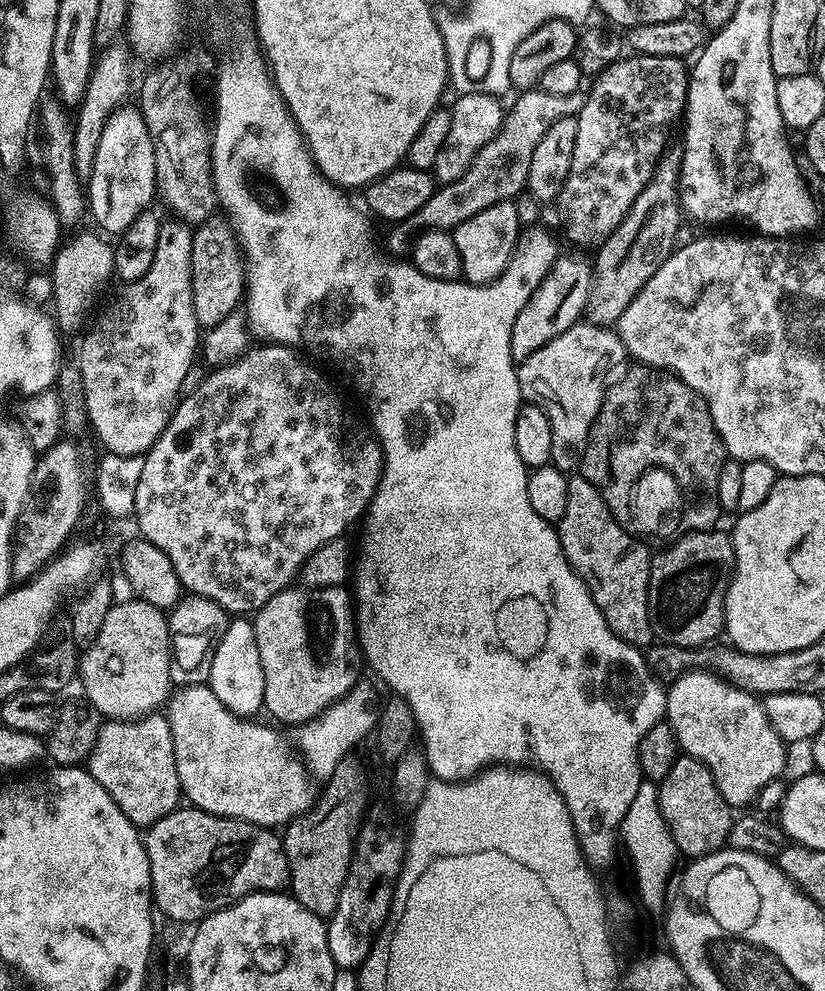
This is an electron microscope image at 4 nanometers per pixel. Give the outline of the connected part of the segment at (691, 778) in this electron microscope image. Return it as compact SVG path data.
M677 755L674 766L670 766L670 774L659 781L658 788L658 816L659 819L664 819L677 853L685 852L688 858L709 856L727 845L734 810L728 805L726 798L722 798L718 786L714 786L714 778L701 760L696 760L693 756Z

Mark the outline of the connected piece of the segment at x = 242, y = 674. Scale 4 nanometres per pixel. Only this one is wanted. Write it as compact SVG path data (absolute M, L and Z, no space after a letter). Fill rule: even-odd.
M248 618L229 619L226 630L214 650L214 666L210 666L209 688L218 694L218 702L236 716L252 718L264 707L266 682L262 674L262 662L258 658L258 642L254 623Z

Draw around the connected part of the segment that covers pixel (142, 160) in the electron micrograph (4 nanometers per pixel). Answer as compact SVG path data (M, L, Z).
M122 106L106 122L98 152L94 154L94 170L86 180L86 204L90 216L96 219L95 227L101 233L122 234L149 207L157 195L154 141L146 130L139 107Z

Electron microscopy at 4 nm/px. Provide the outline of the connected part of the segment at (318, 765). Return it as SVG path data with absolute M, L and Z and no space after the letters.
M361 679L341 700L334 702L321 716L308 721L299 729L298 752L304 763L308 765L309 773L312 773L315 777L328 777L334 770L334 766L338 766L351 753L348 751L367 732L369 735L375 729L380 709L378 699L376 700L376 692L372 689L373 681L367 679Z

